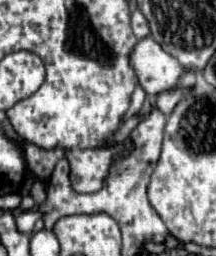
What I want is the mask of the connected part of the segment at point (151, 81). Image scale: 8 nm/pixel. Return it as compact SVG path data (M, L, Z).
M153 37L139 39L131 57L131 67L135 69L135 75L139 79L139 85L149 93L157 95L161 91L167 91L177 85L179 77L183 75L181 65L175 57L165 53Z

